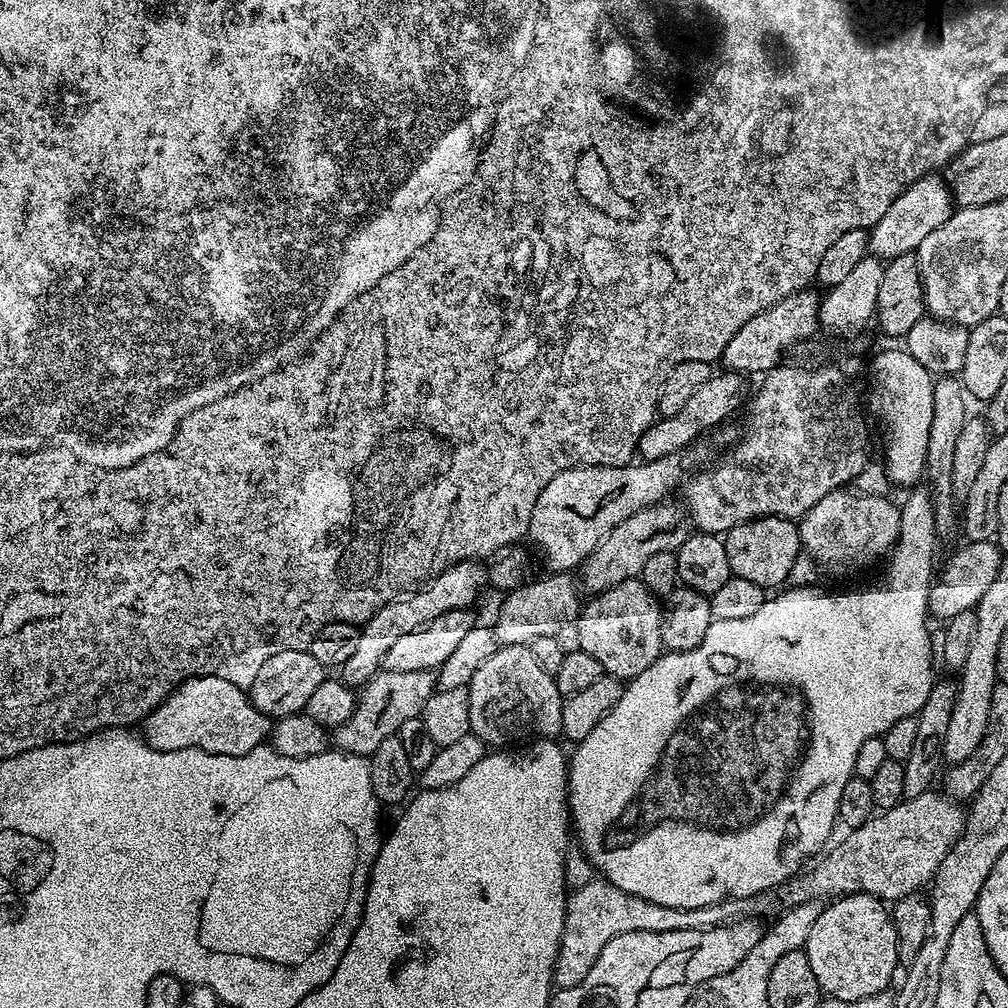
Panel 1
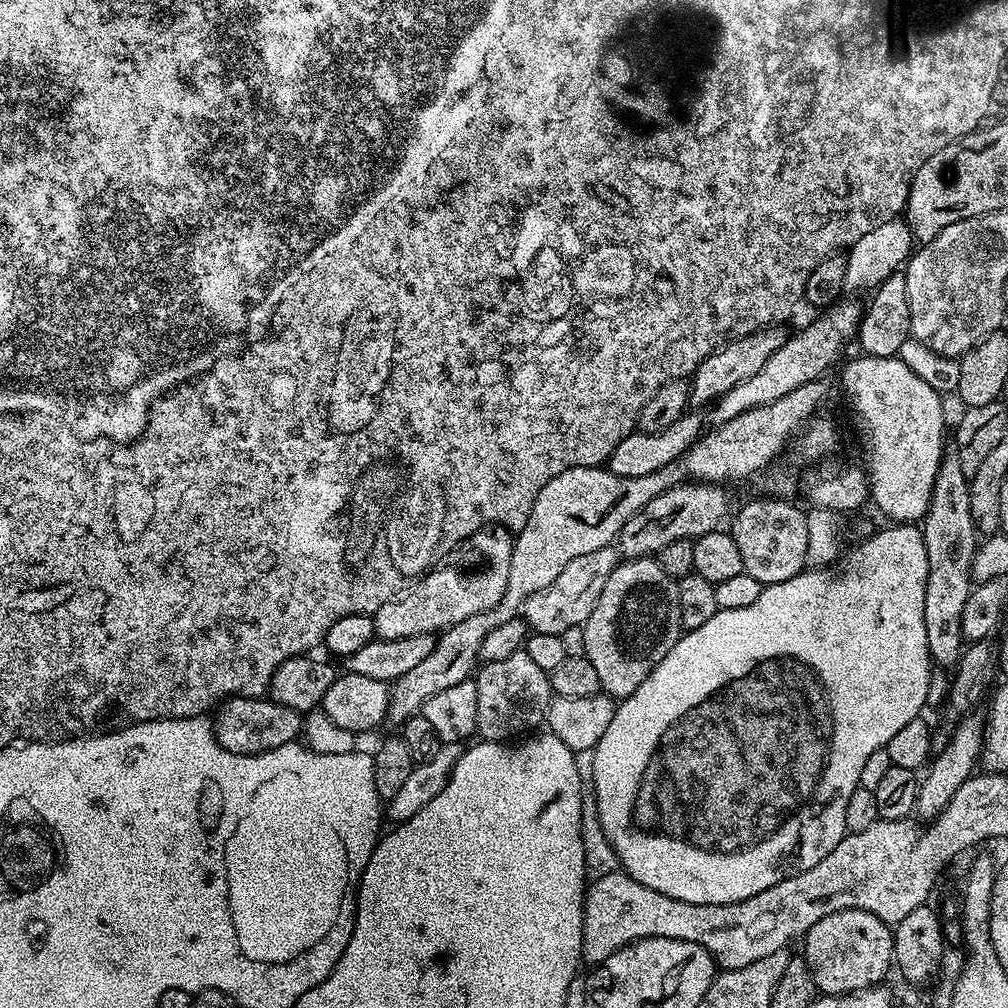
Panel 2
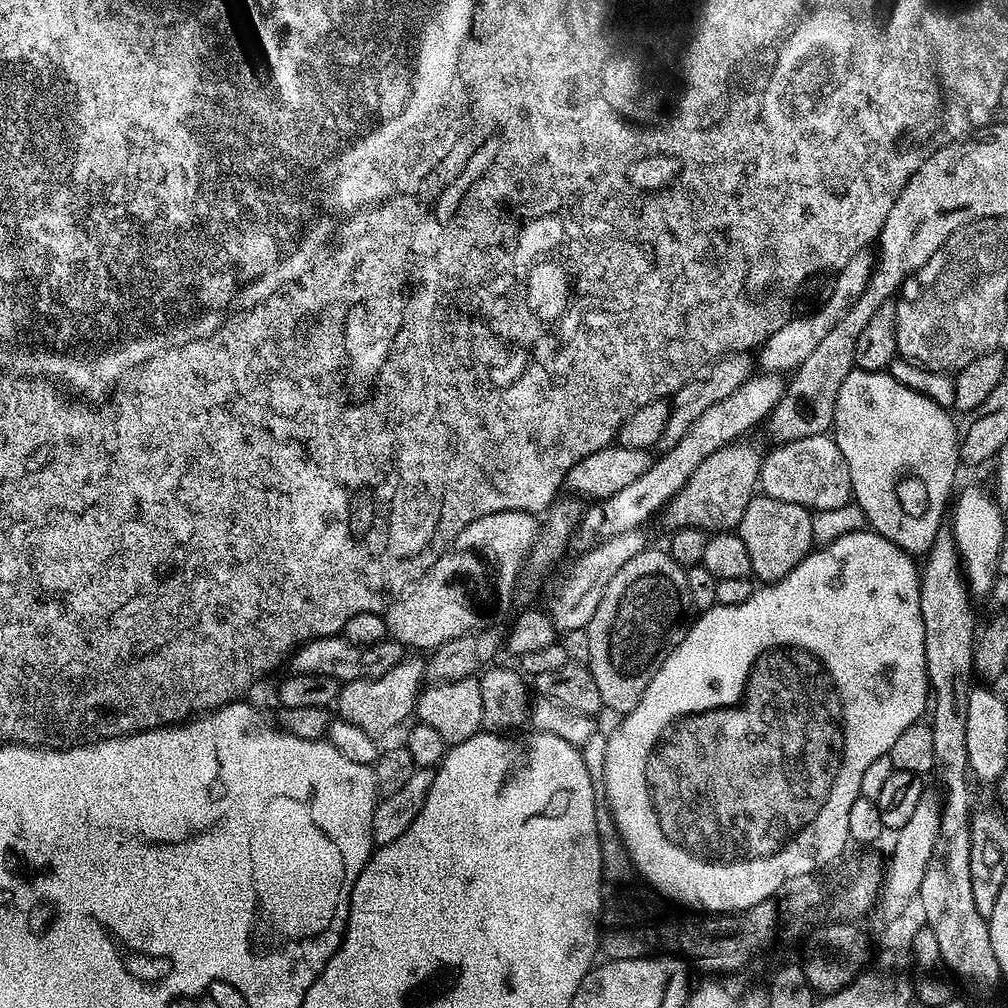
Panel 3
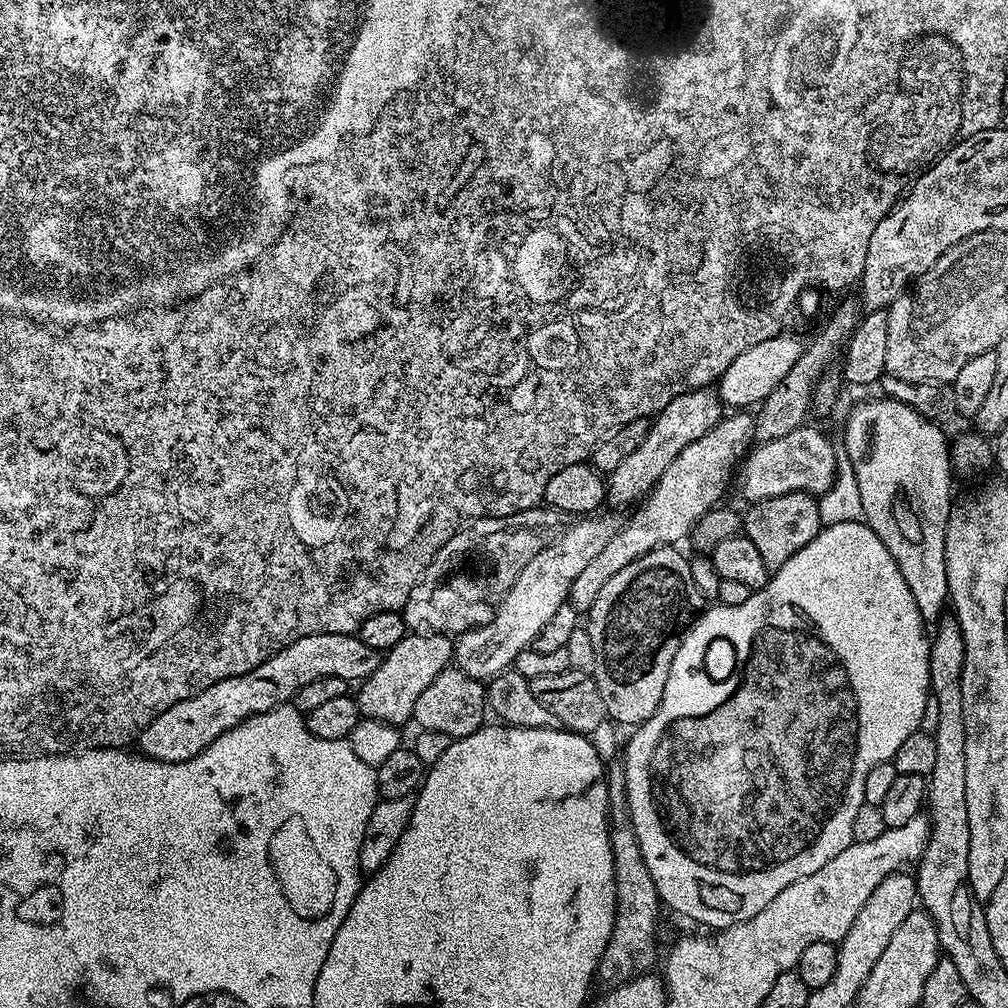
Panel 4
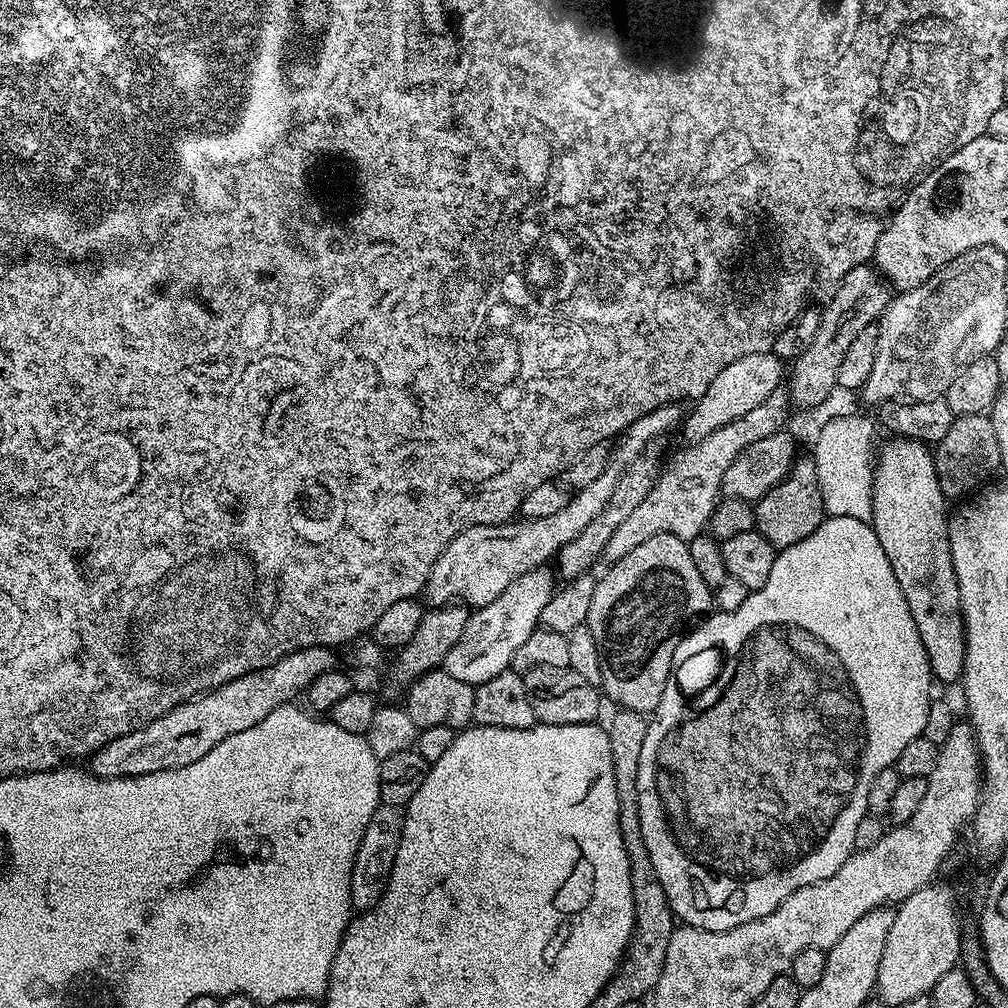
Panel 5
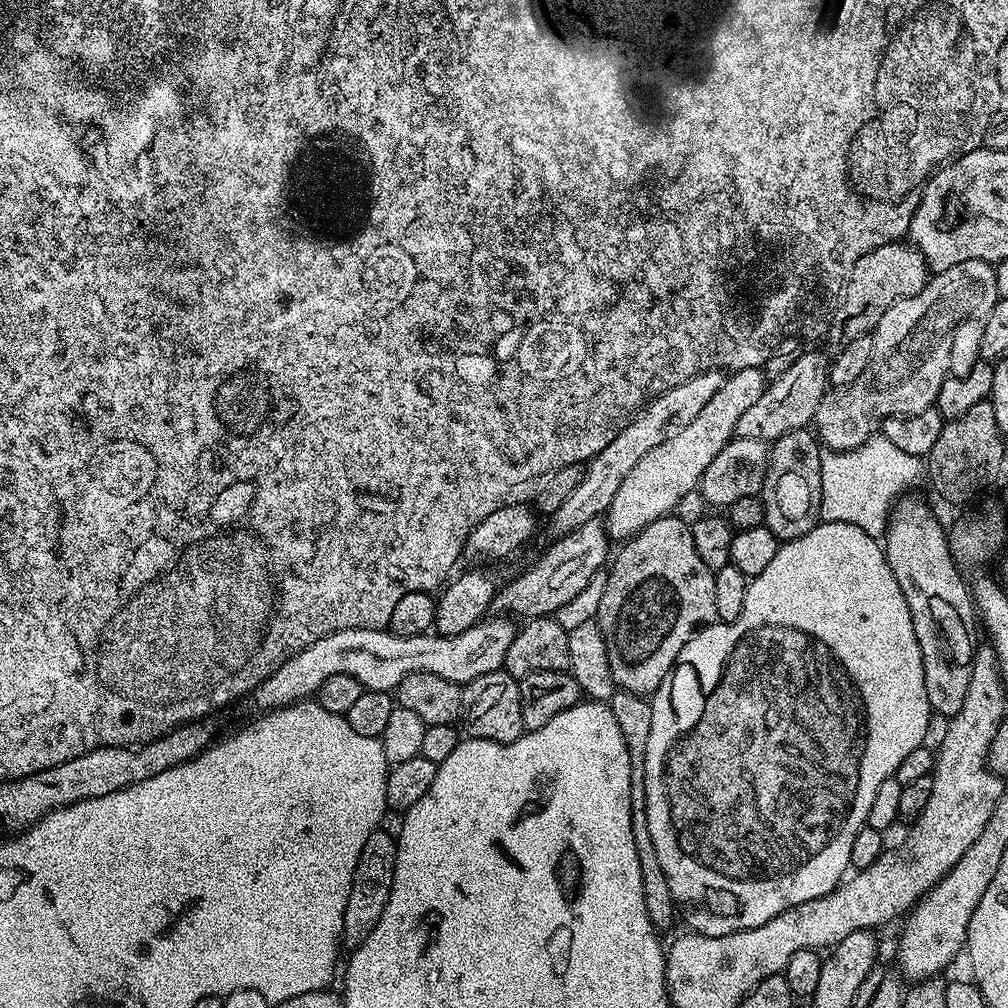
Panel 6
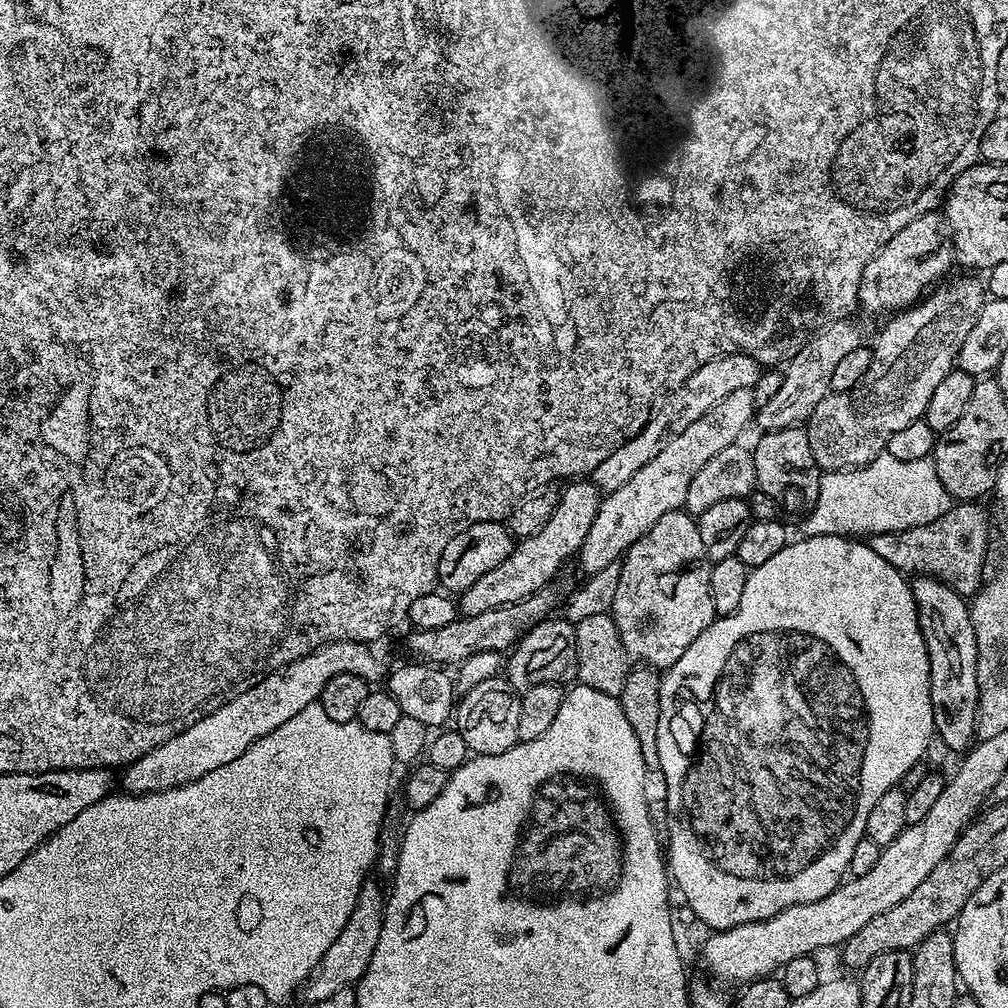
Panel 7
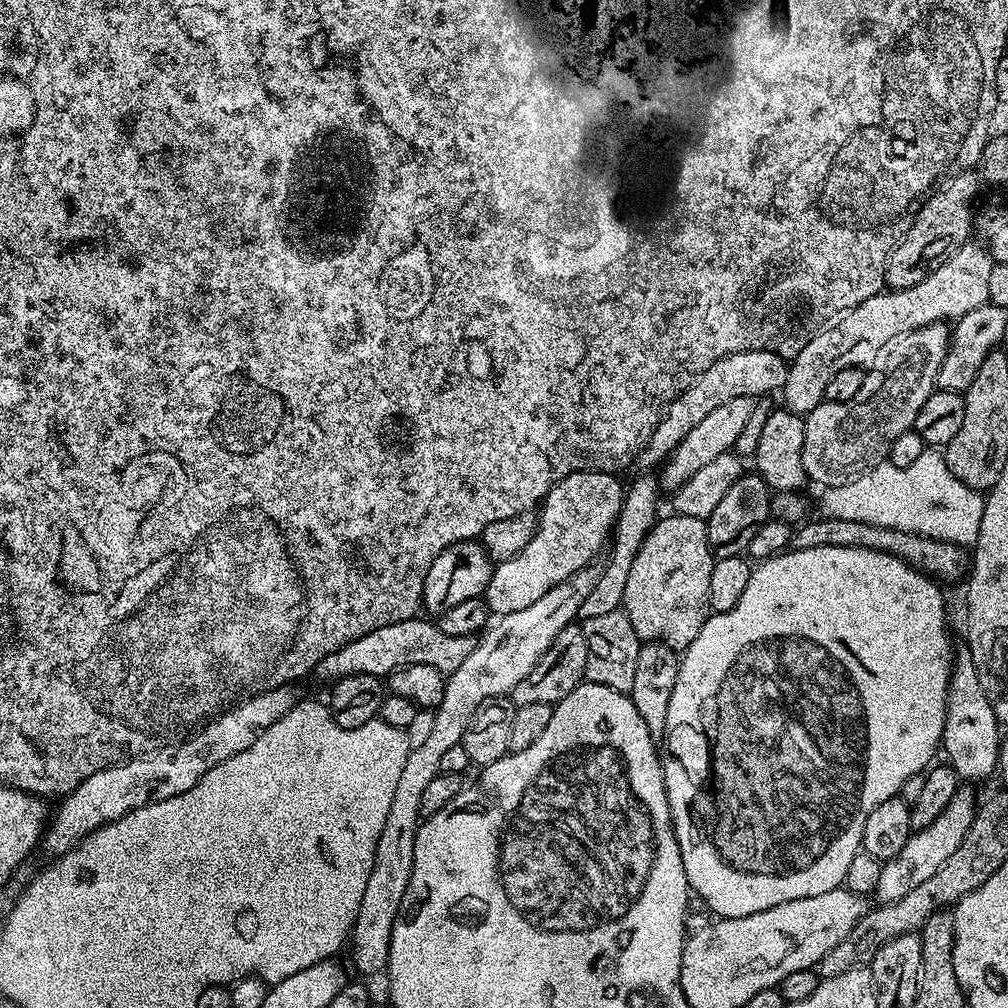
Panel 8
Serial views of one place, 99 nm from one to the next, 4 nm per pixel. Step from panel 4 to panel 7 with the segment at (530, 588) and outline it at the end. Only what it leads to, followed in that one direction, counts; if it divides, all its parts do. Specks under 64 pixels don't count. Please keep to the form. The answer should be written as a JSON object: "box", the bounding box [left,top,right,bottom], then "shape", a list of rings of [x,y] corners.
{"box":[123,640,386,794],"shape":[[[335,640],[332,644],[324,644],[310,654],[290,662],[262,678],[250,690],[238,694],[230,702],[218,706],[206,718],[194,722],[182,734],[162,742],[145,756],[139,756],[123,769],[124,788],[128,794],[146,792],[164,792],[167,788],[177,788],[189,784],[210,770],[218,770],[218,766],[226,766],[226,762],[234,762],[238,754],[246,754],[258,738],[270,734],[270,730],[278,730],[282,722],[294,718],[298,710],[317,703],[322,694],[322,686],[330,682],[337,674],[358,674],[358,678],[375,682],[383,681],[386,676],[384,660],[375,652],[371,643],[362,640]]]}

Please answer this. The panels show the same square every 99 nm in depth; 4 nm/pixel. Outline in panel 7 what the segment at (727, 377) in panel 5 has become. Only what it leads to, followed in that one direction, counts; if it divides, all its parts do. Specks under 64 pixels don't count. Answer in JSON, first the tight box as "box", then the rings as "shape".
{"box":[578,388,758,573],"shape":[[[743,388],[722,398],[722,402],[706,410],[698,422],[690,422],[678,438],[666,442],[666,446],[662,446],[662,450],[658,450],[658,454],[654,454],[654,458],[650,458],[650,462],[646,462],[646,466],[642,466],[642,470],[626,482],[626,486],[618,486],[618,490],[607,493],[601,499],[598,514],[594,514],[594,522],[590,524],[590,534],[586,534],[586,542],[582,542],[578,553],[578,561],[585,568],[585,573],[596,573],[610,566],[610,562],[620,560],[628,547],[638,542],[638,538],[642,538],[642,534],[646,534],[646,530],[650,530],[662,514],[684,508],[690,482],[694,482],[698,470],[702,470],[714,454],[722,454],[726,446],[737,443],[748,424],[750,428],[758,407],[756,394],[751,388]]]}

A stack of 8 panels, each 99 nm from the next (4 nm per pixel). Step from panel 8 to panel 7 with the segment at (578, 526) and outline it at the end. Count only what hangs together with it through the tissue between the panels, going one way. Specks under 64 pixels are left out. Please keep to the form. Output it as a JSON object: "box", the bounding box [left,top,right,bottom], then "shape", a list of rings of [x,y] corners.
{"box":[458,478,602,617],"shape":[[[580,478],[569,488],[565,487],[560,494],[560,501],[546,526],[538,530],[532,536],[523,537],[513,547],[512,552],[490,574],[482,574],[474,586],[459,593],[458,612],[461,617],[483,614],[486,610],[494,610],[498,606],[513,604],[524,600],[530,594],[541,592],[543,588],[549,587],[553,582],[560,567],[568,559],[579,553],[582,542],[586,542],[586,534],[590,534],[590,524],[594,522],[594,514],[598,514],[602,493],[595,484],[587,479]]]}

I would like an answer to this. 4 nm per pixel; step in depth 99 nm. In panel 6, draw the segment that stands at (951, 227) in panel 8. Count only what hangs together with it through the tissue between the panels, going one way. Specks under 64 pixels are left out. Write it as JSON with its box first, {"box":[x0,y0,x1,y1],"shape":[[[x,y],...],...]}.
{"box":[827,243,930,354],"shape":[[[911,243],[880,244],[874,250],[862,254],[862,258],[858,258],[858,262],[854,262],[848,272],[837,308],[828,324],[827,351],[835,354],[850,346],[854,338],[869,335],[882,314],[894,306],[894,302],[918,294],[927,286],[929,279],[930,269],[924,261],[924,255]]]}

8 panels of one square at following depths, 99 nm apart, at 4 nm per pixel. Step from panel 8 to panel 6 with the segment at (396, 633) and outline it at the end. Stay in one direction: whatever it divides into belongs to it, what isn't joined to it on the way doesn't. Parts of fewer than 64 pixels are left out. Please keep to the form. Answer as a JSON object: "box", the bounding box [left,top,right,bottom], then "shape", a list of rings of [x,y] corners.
{"box":[491,519,610,621],"shape":[[[603,519],[586,522],[578,530],[565,536],[557,536],[553,544],[536,560],[533,568],[516,576],[508,585],[501,587],[492,600],[491,611],[500,618],[524,616],[525,621],[536,620],[539,616],[552,616],[559,608],[566,606],[581,590],[609,563],[610,537]]]}

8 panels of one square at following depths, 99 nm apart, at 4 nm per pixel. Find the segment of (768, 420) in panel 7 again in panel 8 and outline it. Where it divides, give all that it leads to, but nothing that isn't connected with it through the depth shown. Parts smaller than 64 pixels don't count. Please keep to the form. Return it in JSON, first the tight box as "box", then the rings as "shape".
{"box":[782,243,993,414],"shape":[[[983,243],[961,244],[951,256],[941,260],[926,278],[922,278],[922,282],[909,288],[879,292],[874,298],[866,298],[866,302],[856,308],[849,308],[839,319],[810,338],[797,356],[791,357],[788,378],[782,389],[783,407],[801,414],[814,411],[824,403],[826,385],[834,374],[838,374],[838,370],[871,365],[899,336],[922,326],[955,322],[970,310],[989,303],[989,279],[993,263]]]}

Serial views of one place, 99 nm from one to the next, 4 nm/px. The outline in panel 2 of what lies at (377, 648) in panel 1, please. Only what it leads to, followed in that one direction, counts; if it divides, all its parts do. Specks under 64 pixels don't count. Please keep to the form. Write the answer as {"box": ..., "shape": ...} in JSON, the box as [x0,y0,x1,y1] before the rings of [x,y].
{"box":[374,526,513,640],"shape":[[[489,526],[479,535],[466,537],[447,562],[425,572],[419,582],[413,583],[416,584],[413,588],[411,585],[407,591],[386,602],[374,613],[377,637],[397,640],[411,636],[432,636],[470,619],[474,614],[498,606],[498,602],[502,602],[502,594],[506,594],[512,541],[513,537],[499,526]]]}

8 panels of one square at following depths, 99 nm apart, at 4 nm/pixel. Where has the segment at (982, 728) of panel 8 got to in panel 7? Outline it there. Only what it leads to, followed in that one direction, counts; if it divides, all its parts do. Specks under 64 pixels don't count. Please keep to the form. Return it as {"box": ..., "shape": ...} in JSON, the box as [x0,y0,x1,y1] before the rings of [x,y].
{"box":[911,574,978,753],"shape":[[[923,574],[911,581],[916,613],[930,658],[930,706],[934,710],[935,735],[952,752],[967,753],[977,739],[978,678],[976,643],[970,604],[941,580]]]}

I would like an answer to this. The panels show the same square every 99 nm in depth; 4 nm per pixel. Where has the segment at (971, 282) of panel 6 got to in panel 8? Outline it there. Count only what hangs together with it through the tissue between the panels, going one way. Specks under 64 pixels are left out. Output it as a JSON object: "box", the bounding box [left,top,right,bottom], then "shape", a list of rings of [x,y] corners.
{"box":[802,322,949,488],"shape":[[[941,322],[922,326],[918,330],[899,336],[879,357],[880,368],[873,367],[873,372],[869,371],[865,375],[862,390],[858,390],[858,394],[854,394],[850,402],[825,400],[814,411],[807,413],[804,422],[806,438],[802,442],[802,466],[813,485],[820,484],[819,486],[824,488],[842,486],[855,476],[869,472],[874,466],[887,461],[890,446],[894,446],[894,438],[898,438],[898,434],[909,431],[915,425],[918,410],[922,410],[922,402],[926,402],[926,398],[930,398],[930,394],[937,391],[936,379],[938,370],[942,368],[942,358],[946,358],[949,335],[949,325]]]}

